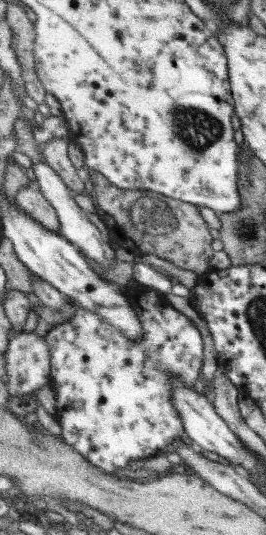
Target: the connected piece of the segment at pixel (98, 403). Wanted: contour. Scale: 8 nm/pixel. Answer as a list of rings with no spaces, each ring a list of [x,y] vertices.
[[[145,287],[140,297],[128,299],[144,327],[142,342],[130,340],[122,330],[81,307],[76,311],[74,321],[54,325],[45,332],[52,352],[51,381],[56,387],[57,417],[62,428],[60,437],[93,465],[110,474],[118,468],[128,468],[128,462],[164,452],[174,439],[186,435],[182,416],[172,404],[172,379],[182,377],[195,388],[204,365],[205,344],[200,329],[188,316],[180,314],[162,299],[160,291]]]

